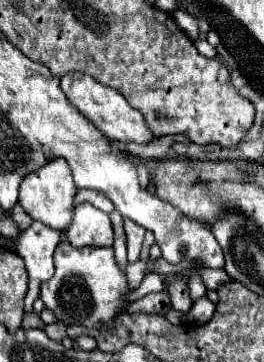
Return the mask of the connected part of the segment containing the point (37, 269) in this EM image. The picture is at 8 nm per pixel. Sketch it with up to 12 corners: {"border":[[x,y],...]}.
{"border":[[34,221],[18,235],[16,253],[24,259],[30,291],[40,295],[40,283],[54,275],[54,251],[60,231]]}

